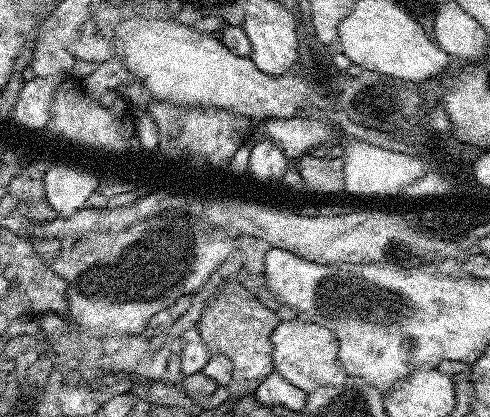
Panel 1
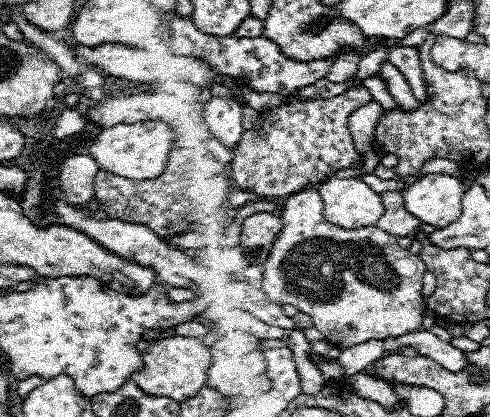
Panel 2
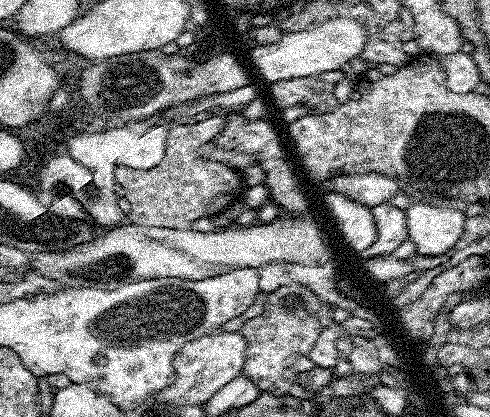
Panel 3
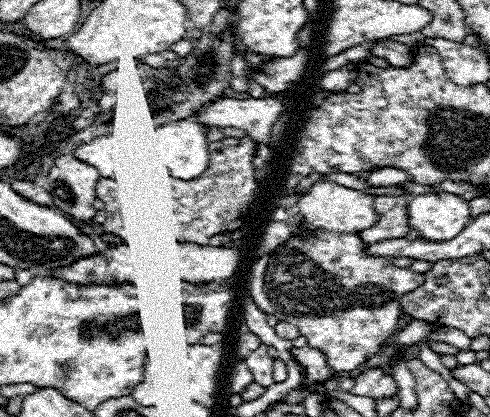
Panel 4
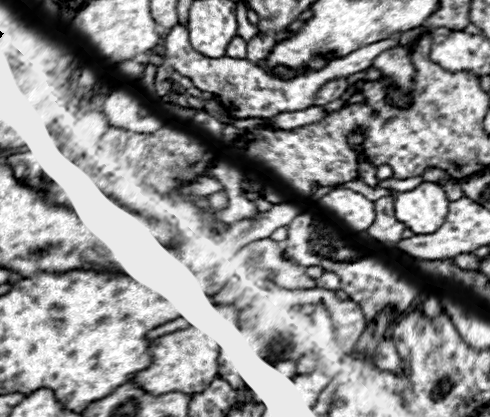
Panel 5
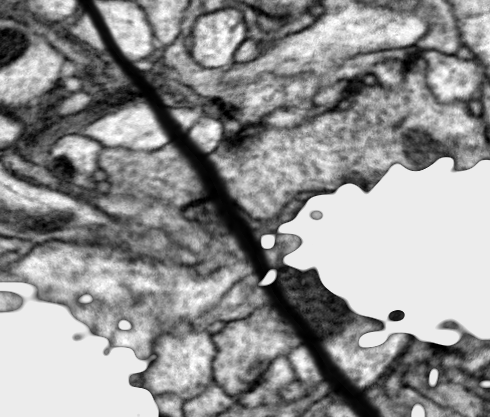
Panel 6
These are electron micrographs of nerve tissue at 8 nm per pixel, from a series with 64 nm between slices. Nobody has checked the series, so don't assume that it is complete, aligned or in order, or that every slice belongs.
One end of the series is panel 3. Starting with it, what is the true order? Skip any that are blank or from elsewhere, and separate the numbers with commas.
3, 1, 4, 6, 5, 2

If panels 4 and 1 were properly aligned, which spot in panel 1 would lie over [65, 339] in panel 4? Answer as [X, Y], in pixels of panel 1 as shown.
[414, 314]

